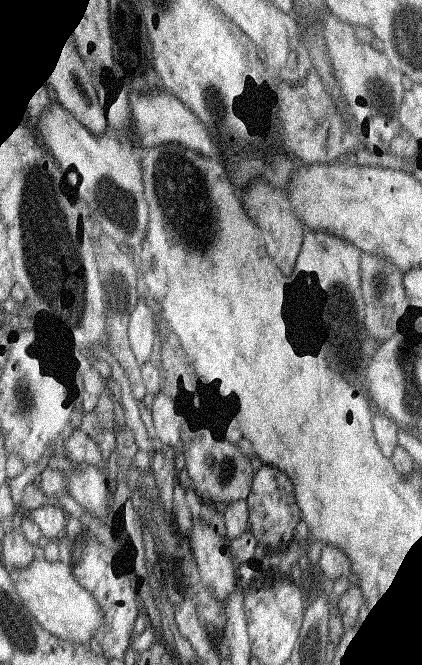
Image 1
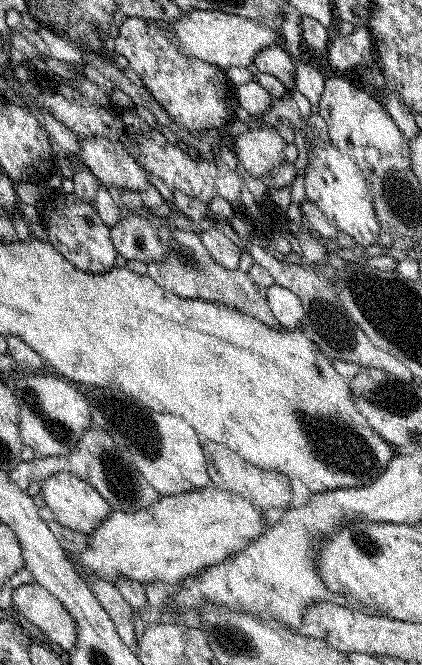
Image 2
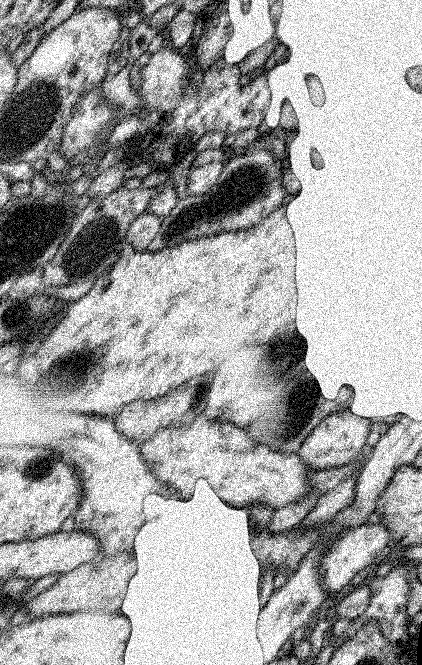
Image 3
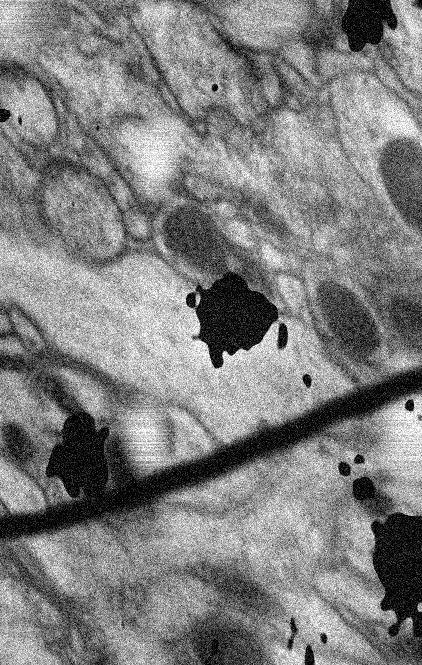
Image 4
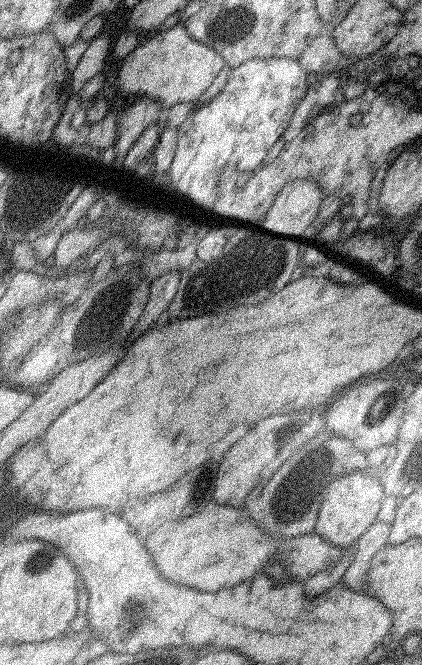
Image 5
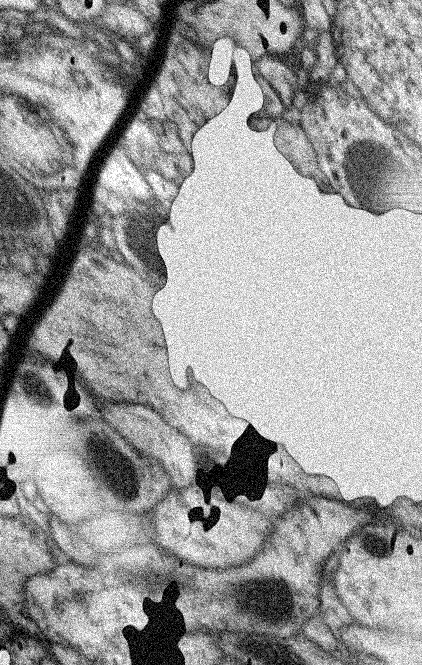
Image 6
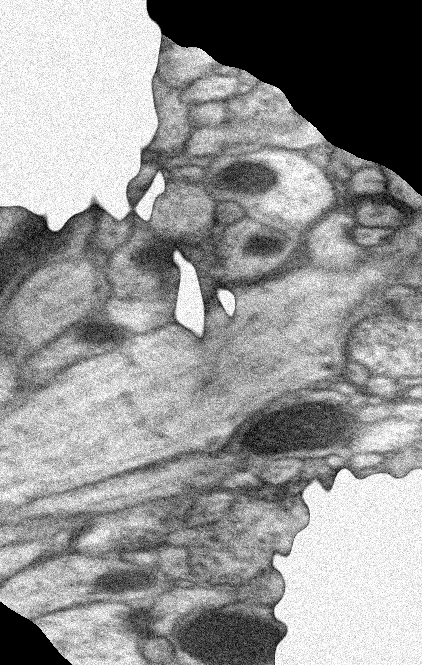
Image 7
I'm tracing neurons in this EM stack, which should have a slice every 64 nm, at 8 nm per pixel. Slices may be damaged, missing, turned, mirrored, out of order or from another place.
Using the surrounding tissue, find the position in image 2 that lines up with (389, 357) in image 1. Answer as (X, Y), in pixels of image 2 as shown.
(67, 422)

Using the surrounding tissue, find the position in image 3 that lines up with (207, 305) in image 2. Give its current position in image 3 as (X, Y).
(220, 233)

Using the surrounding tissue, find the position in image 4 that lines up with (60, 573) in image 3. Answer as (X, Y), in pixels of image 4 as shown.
(339, 607)

